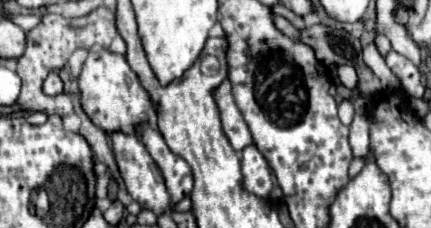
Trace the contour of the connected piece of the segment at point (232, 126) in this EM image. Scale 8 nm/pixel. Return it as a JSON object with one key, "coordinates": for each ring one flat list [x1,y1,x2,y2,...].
{"coordinates":[[226,80,216,90,216,104,220,108,220,116,222,116,222,124,224,124,224,134,228,136,232,148,236,152,242,152,246,146,252,144,252,134,250,134,250,130,248,130,240,110,236,108,236,104,232,100,230,84]]}

